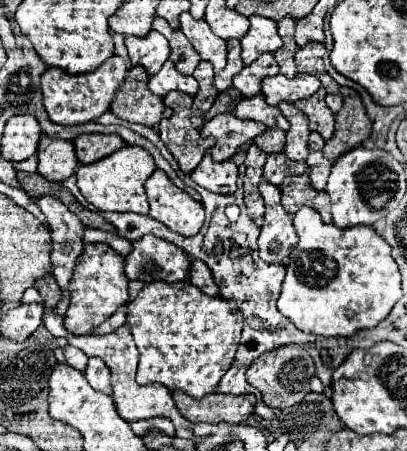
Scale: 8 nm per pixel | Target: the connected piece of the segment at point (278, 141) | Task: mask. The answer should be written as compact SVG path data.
M274 127L274 129L266 129L252 143L258 145L266 153L280 153L280 151L284 151L284 137L286 137L286 133L282 129Z

